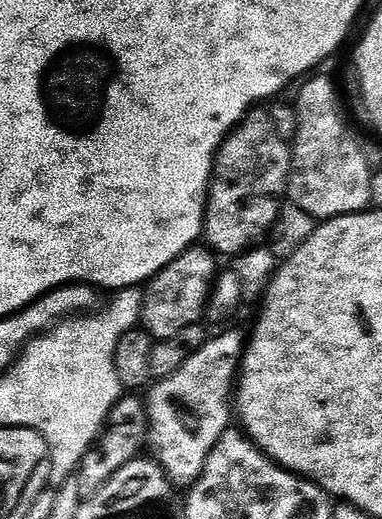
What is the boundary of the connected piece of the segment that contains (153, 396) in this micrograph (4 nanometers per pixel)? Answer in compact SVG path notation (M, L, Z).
M228 330L225 334L209 337L208 343L174 372L174 376L166 376L159 379L147 391L146 407L148 413L148 435L147 449L156 463L163 468L168 479L175 482L177 487L188 488L192 483L200 479L200 473L204 470L206 460L210 452L218 444L218 440L230 428L228 421L234 418L234 387L238 382L238 371L240 369L240 359L244 356L246 345L246 334L240 330Z

